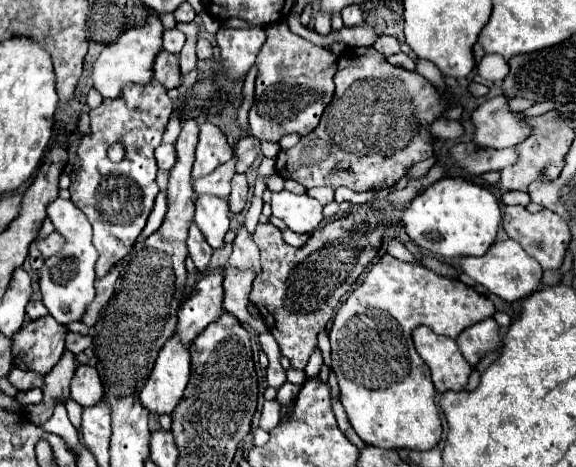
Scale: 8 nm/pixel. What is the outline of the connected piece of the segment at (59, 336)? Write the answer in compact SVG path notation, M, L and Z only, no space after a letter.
M46 315L46 317L40 317L36 321L28 321L14 337L14 347L12 347L12 355L14 355L14 367L20 367L20 369L32 369L32 371L38 371L42 375L46 375L56 363L58 359L62 357L64 349L66 349L66 337L68 329L64 325L60 325L52 315Z

